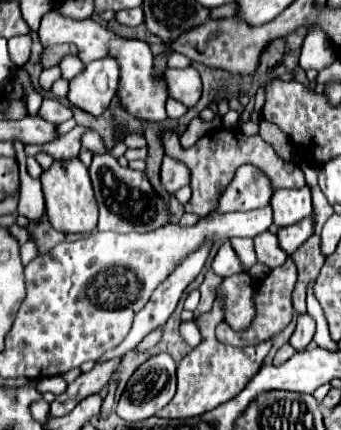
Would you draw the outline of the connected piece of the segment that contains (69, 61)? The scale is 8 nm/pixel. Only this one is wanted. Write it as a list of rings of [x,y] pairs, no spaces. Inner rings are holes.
[[[65,55],[65,57],[59,61],[59,69],[61,69],[63,79],[69,81],[69,77],[75,77],[75,73],[77,73],[79,69],[83,69],[83,63],[81,63],[75,55]]]

